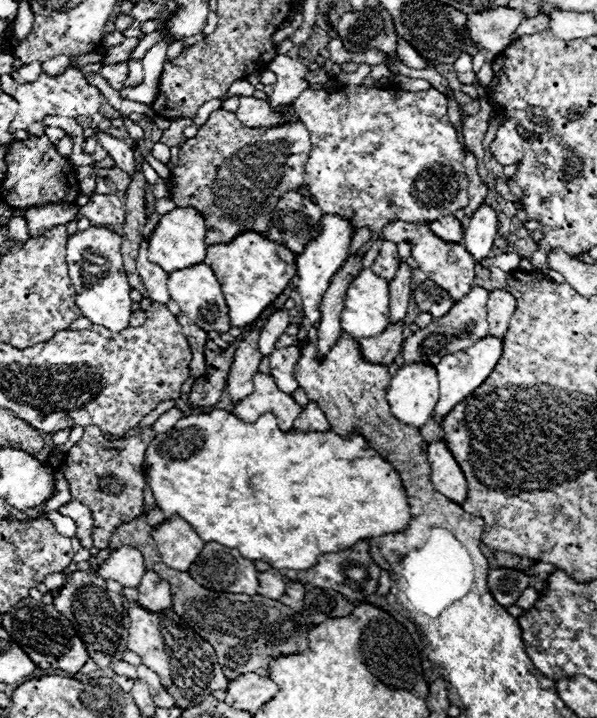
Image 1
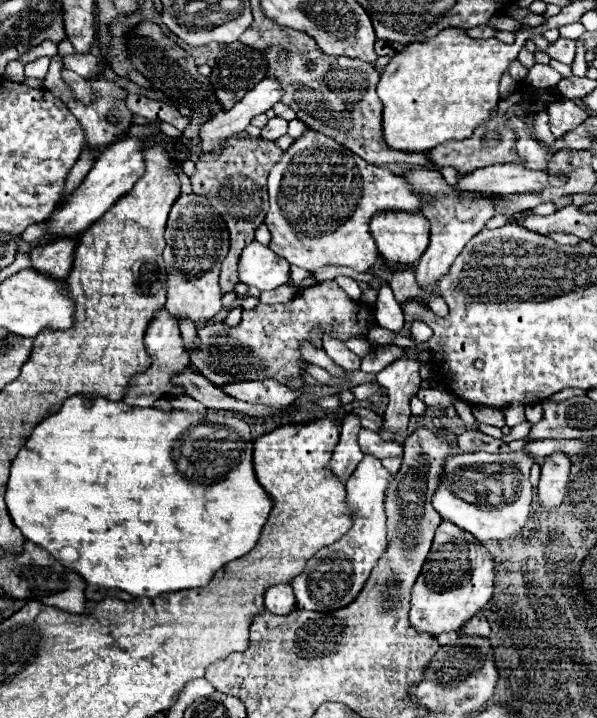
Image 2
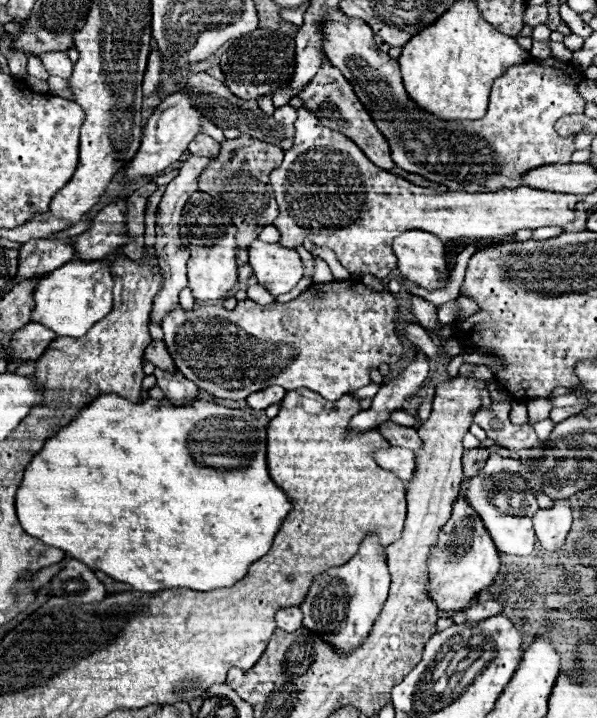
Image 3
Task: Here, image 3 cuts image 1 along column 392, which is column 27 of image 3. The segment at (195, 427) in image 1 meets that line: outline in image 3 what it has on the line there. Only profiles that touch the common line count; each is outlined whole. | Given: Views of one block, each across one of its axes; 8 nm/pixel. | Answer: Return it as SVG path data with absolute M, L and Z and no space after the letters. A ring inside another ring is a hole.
M106 394L96 398L90 406L86 406L70 426L62 428L54 438L44 444L44 450L32 458L28 464L22 484L16 494L16 512L22 528L42 540L48 546L64 550L68 556L84 562L92 570L100 570L110 578L130 584L134 590L142 592L158 592L166 588L188 588L194 592L208 592L234 586L236 580L242 580L252 562L260 560L272 546L276 532L280 530L284 518L292 510L290 498L276 486L276 482L268 474L266 466L266 426L258 422L246 410L226 408L216 402L194 400L184 406L176 406L170 400L144 400L144 402L128 402L116 394Z

